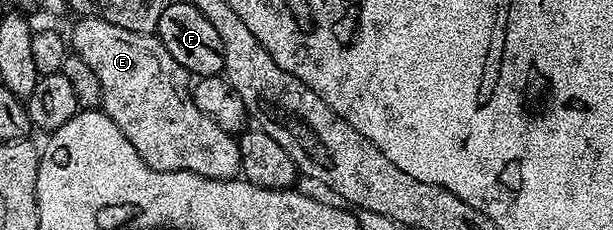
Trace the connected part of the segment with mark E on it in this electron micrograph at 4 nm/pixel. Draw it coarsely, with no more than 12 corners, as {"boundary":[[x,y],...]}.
{"boundary":[[79,17],[102,112],[157,171],[240,176],[238,140],[195,106],[150,33]]}

